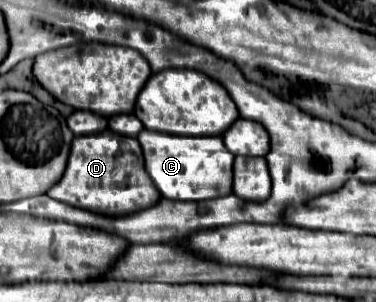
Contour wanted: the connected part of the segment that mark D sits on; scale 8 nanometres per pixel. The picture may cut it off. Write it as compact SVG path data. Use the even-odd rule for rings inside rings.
M109 129L101 131L101 135L81 135L73 139L65 175L47 191L47 195L73 207L103 215L127 215L151 207L161 199L161 193L153 187L153 181L143 167L143 155L137 139L113 135Z

